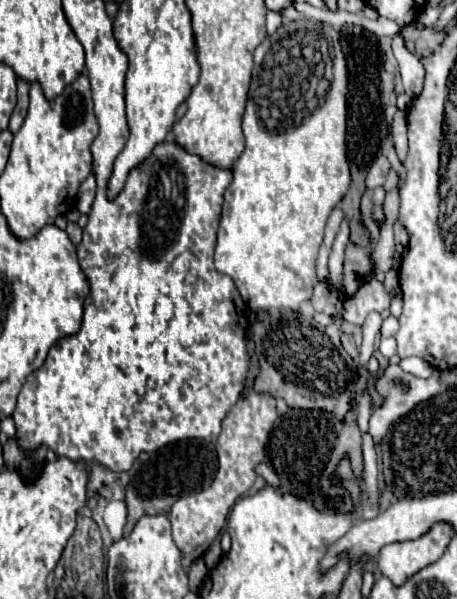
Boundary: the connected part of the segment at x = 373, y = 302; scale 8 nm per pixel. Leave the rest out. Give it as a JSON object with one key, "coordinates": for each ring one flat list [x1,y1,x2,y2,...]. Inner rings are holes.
{"coordinates":[[369,277,353,297,345,299,343,319,359,325,359,321,363,323,371,311,387,309,389,301,391,301,391,297,385,293,383,283,379,283,375,277]]}

